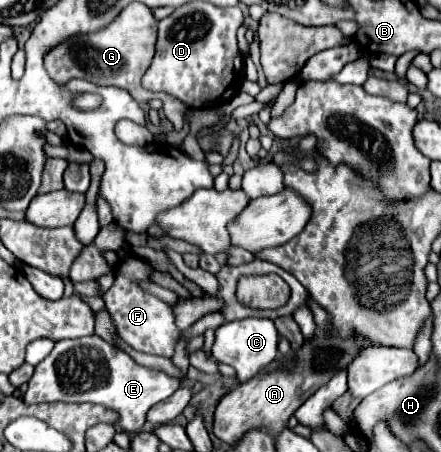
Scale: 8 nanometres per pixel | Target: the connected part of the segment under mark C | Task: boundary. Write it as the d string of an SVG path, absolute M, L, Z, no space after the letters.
M243 318L243 320L235 320L235 322L225 322L223 326L217 328L215 344L213 344L211 352L217 362L223 362L223 364L229 364L235 368L239 382L247 382L259 370L267 368L277 358L277 352L279 352L277 340L279 340L279 332L277 332L273 320Z

